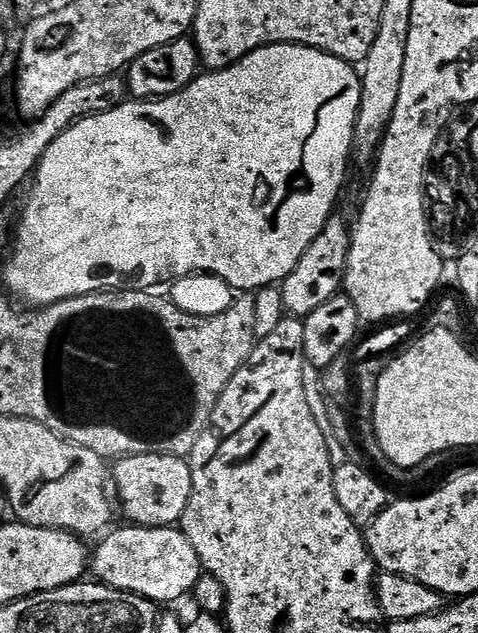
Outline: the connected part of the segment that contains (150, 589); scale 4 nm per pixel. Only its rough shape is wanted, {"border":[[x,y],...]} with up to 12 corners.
{"border":[[127,524],[93,550],[94,577],[156,604],[205,573],[182,529]]}

